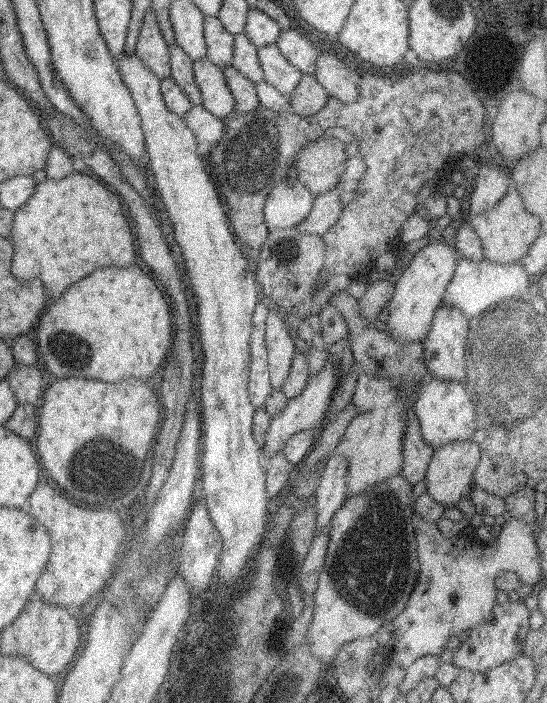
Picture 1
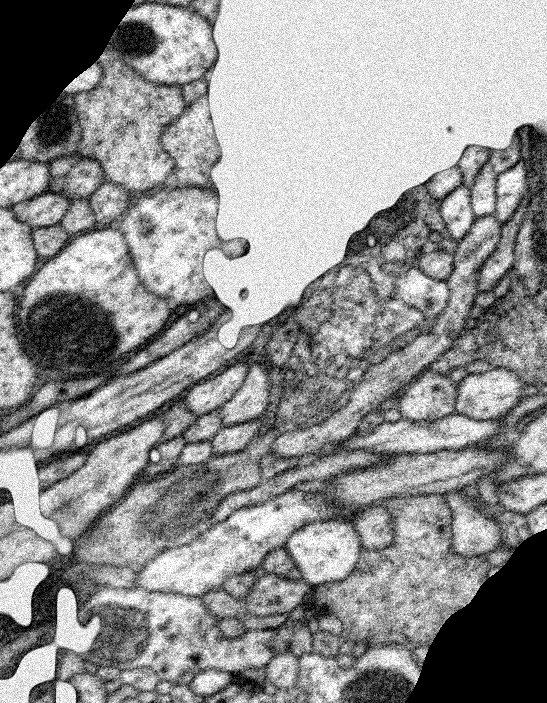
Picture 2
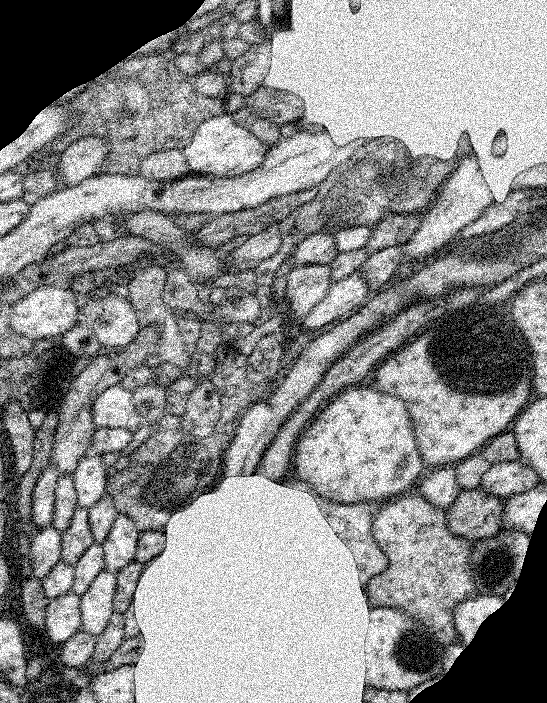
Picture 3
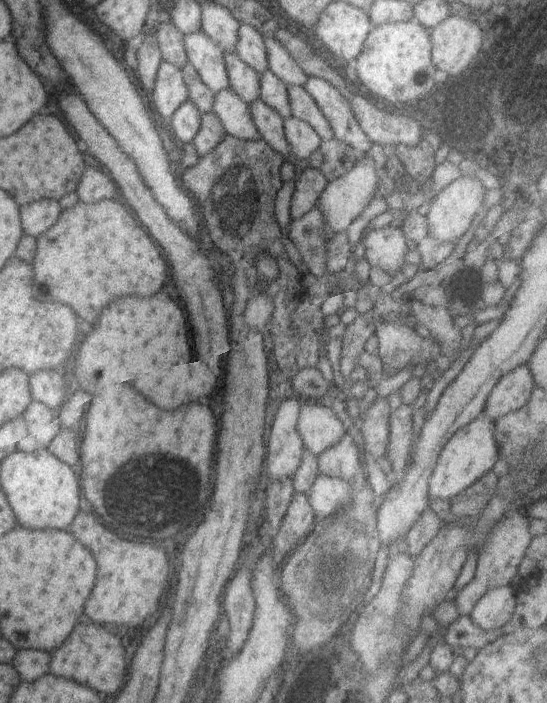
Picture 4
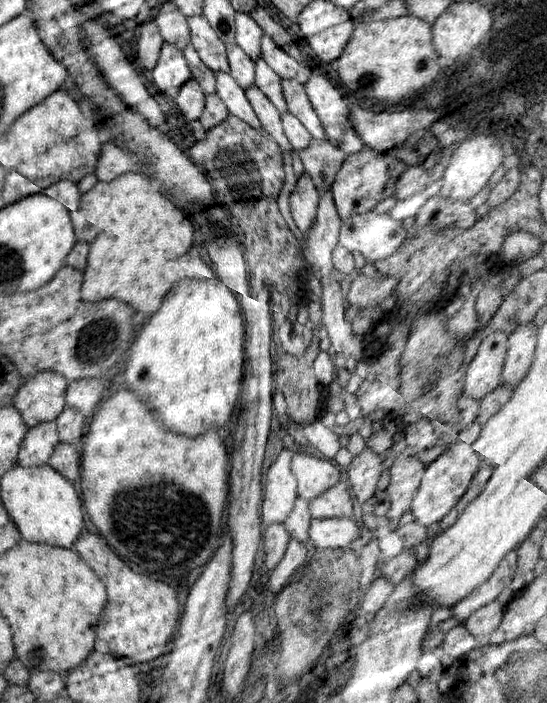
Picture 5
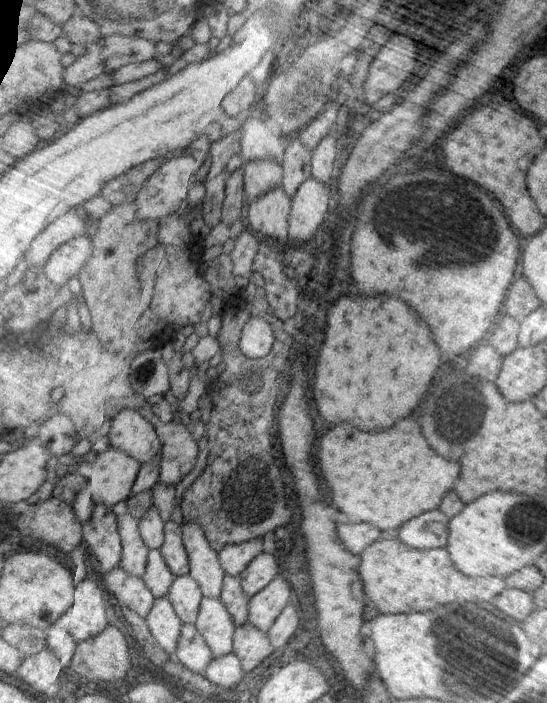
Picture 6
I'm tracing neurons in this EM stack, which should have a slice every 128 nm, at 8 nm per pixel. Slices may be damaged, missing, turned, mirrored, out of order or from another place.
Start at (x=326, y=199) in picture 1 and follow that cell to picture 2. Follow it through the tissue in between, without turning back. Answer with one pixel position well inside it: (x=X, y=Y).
(x=499, y=265)

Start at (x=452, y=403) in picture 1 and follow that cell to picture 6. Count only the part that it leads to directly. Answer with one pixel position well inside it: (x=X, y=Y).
(x=171, y=186)

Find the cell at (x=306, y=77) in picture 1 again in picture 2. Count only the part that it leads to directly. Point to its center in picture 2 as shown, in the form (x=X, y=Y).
(x=381, y=382)

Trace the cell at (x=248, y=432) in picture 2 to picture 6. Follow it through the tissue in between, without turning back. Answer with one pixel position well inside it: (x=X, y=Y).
(x=257, y=177)

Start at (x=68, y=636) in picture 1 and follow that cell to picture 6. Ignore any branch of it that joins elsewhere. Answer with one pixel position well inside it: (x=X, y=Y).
(x=542, y=89)

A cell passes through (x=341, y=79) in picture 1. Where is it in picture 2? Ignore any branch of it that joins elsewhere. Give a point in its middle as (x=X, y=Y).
(x=525, y=261)

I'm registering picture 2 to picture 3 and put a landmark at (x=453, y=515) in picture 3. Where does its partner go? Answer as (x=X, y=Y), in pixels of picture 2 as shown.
(x=97, y=184)

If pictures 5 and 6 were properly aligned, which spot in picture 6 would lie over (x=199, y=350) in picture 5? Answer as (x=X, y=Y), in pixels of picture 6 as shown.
(x=375, y=374)

